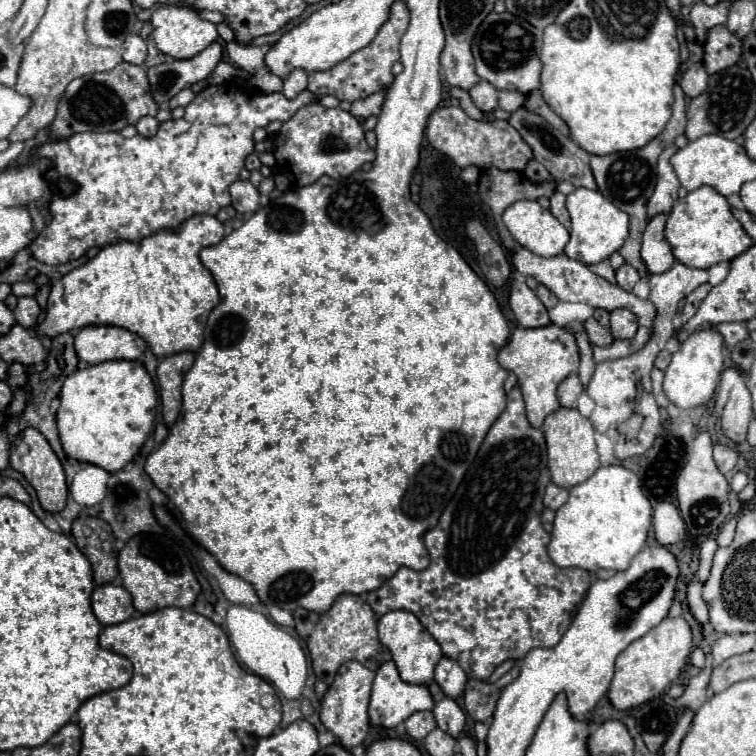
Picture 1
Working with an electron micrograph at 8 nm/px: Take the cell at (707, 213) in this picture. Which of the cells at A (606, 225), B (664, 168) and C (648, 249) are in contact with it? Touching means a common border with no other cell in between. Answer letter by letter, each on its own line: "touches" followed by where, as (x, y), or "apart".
A: apart
B: touches (672, 207)
C: touches (667, 240)

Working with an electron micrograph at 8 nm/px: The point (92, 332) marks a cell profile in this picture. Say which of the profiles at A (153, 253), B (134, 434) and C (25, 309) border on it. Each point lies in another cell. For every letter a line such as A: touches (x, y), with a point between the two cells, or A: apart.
A: touches (119, 327)
B: touches (110, 359)
C: apart

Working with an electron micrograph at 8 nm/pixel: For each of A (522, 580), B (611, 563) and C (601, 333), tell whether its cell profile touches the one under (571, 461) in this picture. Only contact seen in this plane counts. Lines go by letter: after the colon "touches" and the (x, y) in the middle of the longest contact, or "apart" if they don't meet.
A: touches (546, 458)
B: touches (588, 477)
C: apart

